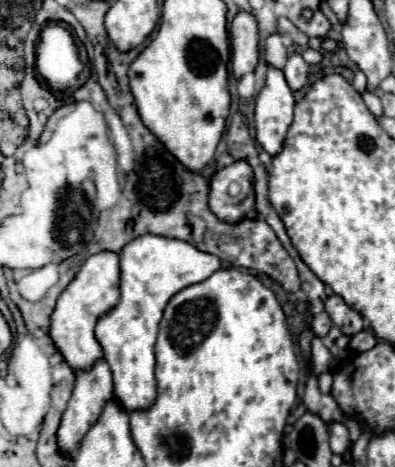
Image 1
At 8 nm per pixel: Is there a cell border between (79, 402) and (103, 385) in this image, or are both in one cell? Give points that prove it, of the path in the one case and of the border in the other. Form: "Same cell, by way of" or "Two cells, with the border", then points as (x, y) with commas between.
Same cell, by way of (95, 397)

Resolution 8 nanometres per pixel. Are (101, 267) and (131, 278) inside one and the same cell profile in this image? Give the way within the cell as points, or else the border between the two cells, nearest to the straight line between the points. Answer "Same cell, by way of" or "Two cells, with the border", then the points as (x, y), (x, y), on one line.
Two cells, with the border (96, 324), (102, 315), (105, 315), (118, 304), (120, 298), (121, 271), (119, 252)

